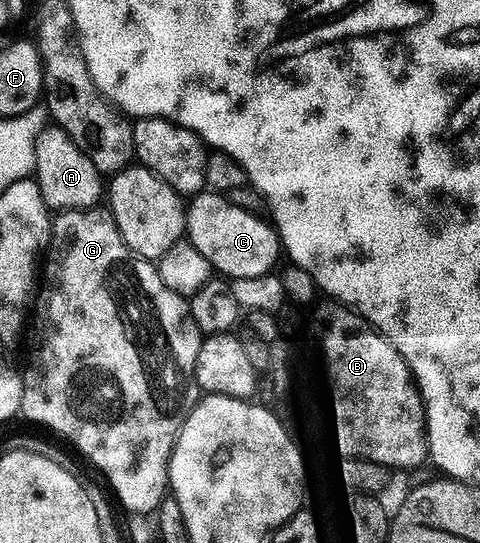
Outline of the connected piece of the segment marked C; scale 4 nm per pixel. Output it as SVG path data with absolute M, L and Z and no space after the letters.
M220 192L191 195L186 206L186 238L210 260L213 271L228 280L267 274L282 258L280 235L275 229L261 215L238 208Z

